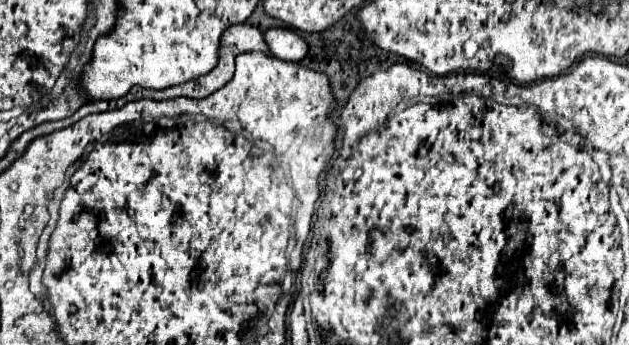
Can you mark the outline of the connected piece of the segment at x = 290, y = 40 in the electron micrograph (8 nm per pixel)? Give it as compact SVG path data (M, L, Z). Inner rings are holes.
M269 29L265 33L265 41L277 59L289 63L299 63L309 51L309 45L303 41L303 37L291 29Z

